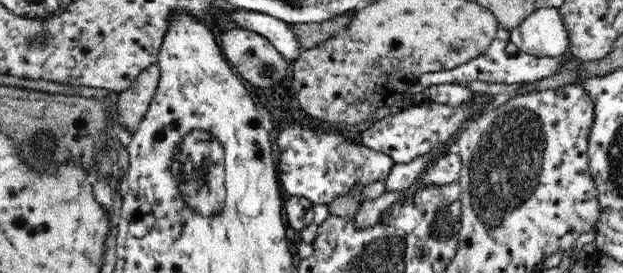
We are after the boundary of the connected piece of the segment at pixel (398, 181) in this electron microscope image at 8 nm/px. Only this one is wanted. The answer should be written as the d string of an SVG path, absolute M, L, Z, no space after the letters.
M439 143L427 154L418 156L408 163L395 163L395 166L391 168L391 172L389 172L389 176L387 176L385 180L387 193L405 191L417 180L417 178L419 178L419 174L425 173L427 168L430 169L441 157L444 157L452 150L453 147L450 145Z

